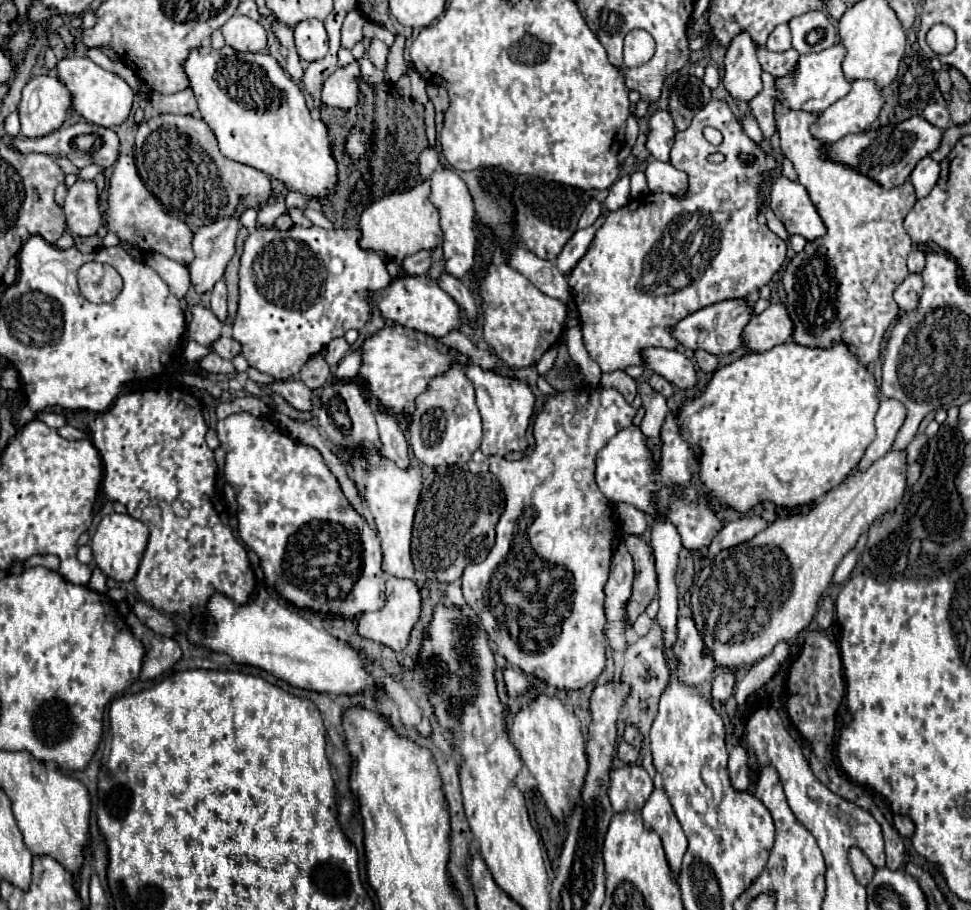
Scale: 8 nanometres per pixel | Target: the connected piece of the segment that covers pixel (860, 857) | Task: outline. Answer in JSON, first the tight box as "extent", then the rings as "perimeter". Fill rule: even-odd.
{"extent":[850,850,874,886],"perimeter":[[[858,850],[850,852],[850,866],[852,866],[852,870],[854,870],[854,874],[862,886],[866,886],[872,880],[874,866],[870,864],[870,860],[862,852],[858,852]]]}

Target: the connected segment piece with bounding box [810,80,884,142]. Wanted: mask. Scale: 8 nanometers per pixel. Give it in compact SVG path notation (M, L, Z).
M856 80L852 84L852 90L844 98L840 98L836 104L832 104L830 108L826 108L820 114L818 122L812 124L810 132L822 142L838 142L840 138L844 138L848 134L864 132L878 118L882 104L884 104L884 96L882 96L882 92L878 92L878 84L874 84L874 80Z

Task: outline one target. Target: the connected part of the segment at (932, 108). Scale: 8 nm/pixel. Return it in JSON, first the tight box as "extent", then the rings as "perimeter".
{"extent":[922,104,950,130],"perimeter":[[[928,104],[928,106],[924,108],[922,116],[924,116],[930,124],[934,124],[934,126],[938,126],[938,128],[942,128],[942,130],[946,130],[948,124],[950,124],[950,110],[948,110],[944,104]]]}

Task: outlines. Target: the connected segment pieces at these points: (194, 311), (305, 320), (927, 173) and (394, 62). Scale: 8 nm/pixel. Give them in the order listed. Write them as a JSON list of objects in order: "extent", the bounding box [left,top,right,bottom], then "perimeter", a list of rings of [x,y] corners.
[{"extent":[188,304,222,346],"perimeter":[[[190,304],[188,312],[192,316],[188,322],[188,338],[210,346],[222,334],[220,320],[214,316],[214,312],[210,312],[210,308],[204,308],[202,304]]]},{"extent":[234,226,392,380],"perimeter":[[[260,226],[254,232],[250,232],[246,244],[244,244],[244,254],[240,260],[240,302],[238,302],[238,314],[234,320],[234,338],[242,344],[242,354],[248,360],[248,364],[264,374],[274,376],[276,380],[286,380],[288,376],[298,378],[298,370],[306,364],[306,360],[314,354],[318,354],[322,348],[328,346],[328,342],[332,338],[344,336],[346,330],[356,328],[360,330],[370,312],[372,312],[372,304],[370,304],[370,296],[380,290],[386,288],[392,282],[390,274],[386,272],[386,262],[374,252],[374,250],[364,250],[360,248],[360,230],[324,230],[318,226],[292,226],[290,230],[278,230],[276,226]]]},{"extent":[910,156,940,200],"perimeter":[[[930,156],[922,158],[916,164],[916,168],[910,174],[910,182],[914,184],[918,200],[924,198],[934,188],[934,184],[938,182],[938,176],[940,176],[940,164],[934,162]]]},{"extent":[384,34,408,84],"perimeter":[[[396,34],[396,40],[394,40],[387,56],[387,67],[384,72],[385,81],[391,80],[395,84],[403,75],[407,74],[408,69],[403,50],[405,48],[404,41],[406,41],[404,36]]]}]

